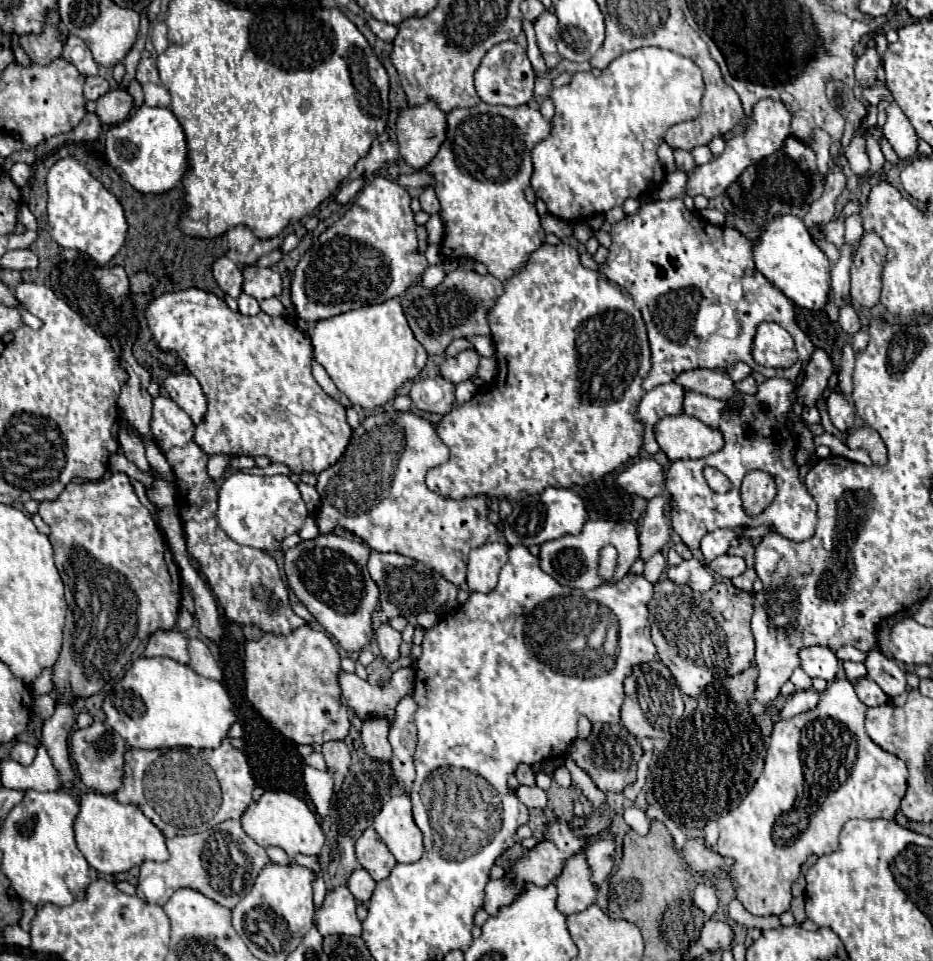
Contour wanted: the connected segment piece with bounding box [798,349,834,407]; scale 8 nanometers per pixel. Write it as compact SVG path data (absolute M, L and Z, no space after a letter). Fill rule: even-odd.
M816 349L810 363L806 365L804 373L806 373L806 377L798 389L798 401L806 407L812 407L816 403L816 399L822 395L822 391L826 389L830 375L834 373L832 359L828 357L828 353L824 349Z

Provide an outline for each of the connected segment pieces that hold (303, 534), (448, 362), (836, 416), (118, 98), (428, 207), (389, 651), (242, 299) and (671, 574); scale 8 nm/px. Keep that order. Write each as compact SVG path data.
M312 515L306 519L306 523L304 523L304 527L300 529L300 533L298 533L298 535L300 535L300 539L304 539L304 541L318 537L318 529L316 529L316 523L314 523Z
M466 349L460 351L456 357L444 359L444 363L440 365L440 375L450 379L452 383L460 383L472 379L476 367L478 367L478 353L474 349Z
M836 391L830 393L828 413L830 413L830 421L834 423L834 427L840 429L842 433L846 433L854 427L854 407L842 393L836 393Z
M112 89L104 97L96 101L96 115L102 125L118 125L122 123L132 111L132 99L128 91Z
M430 187L424 189L424 193L420 195L420 205L422 205L422 211L426 211L428 215L436 215L440 211L440 203Z
M382 623L378 633L376 633L376 641L378 641L378 647L380 647L380 653L386 661L396 661L400 655L398 655L398 647L402 643L402 637L400 633L390 625L390 623Z
M240 293L240 297L238 297L238 309L240 309L242 315L256 315L260 311L260 305L258 305L258 301L254 297L250 297L246 293Z
M694 557L688 561L682 561L676 567L668 567L664 571L664 577L674 581L676 585L688 585L694 591L708 591L716 583L712 571Z

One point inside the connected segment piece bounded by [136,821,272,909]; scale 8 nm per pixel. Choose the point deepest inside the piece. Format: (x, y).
(221, 863)

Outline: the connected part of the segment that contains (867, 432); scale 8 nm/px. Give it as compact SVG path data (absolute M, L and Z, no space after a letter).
M868 425L864 427L858 427L856 431L852 431L846 439L846 445L852 447L852 449L866 449L870 459L876 463L876 465L886 465L886 445L882 441L882 437L870 429Z

